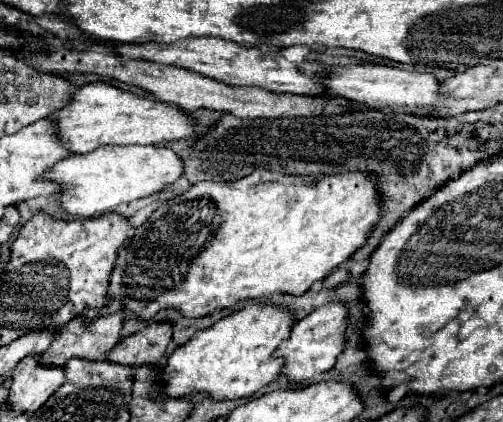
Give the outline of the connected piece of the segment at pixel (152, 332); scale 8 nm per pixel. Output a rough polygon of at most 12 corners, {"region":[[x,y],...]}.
{"region":[[172,324],[122,338],[106,360],[140,366],[164,360]]}

